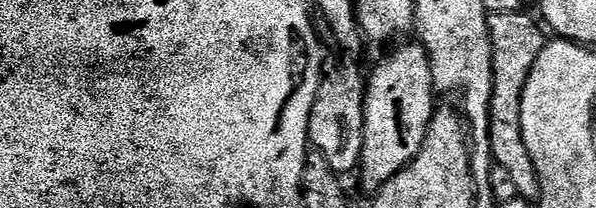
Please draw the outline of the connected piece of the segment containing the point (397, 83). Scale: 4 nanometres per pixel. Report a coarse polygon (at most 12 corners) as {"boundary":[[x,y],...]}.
{"boundary":[[425,48],[369,73],[362,184],[416,158],[436,111]]}

